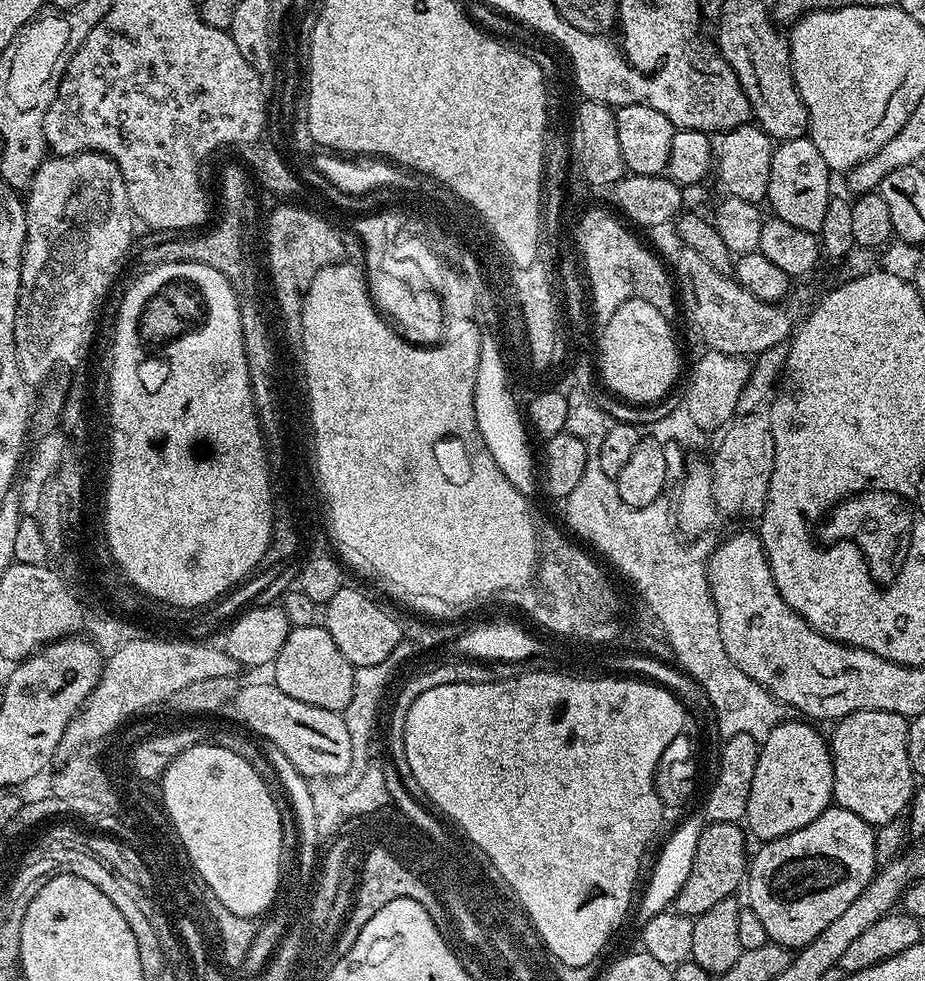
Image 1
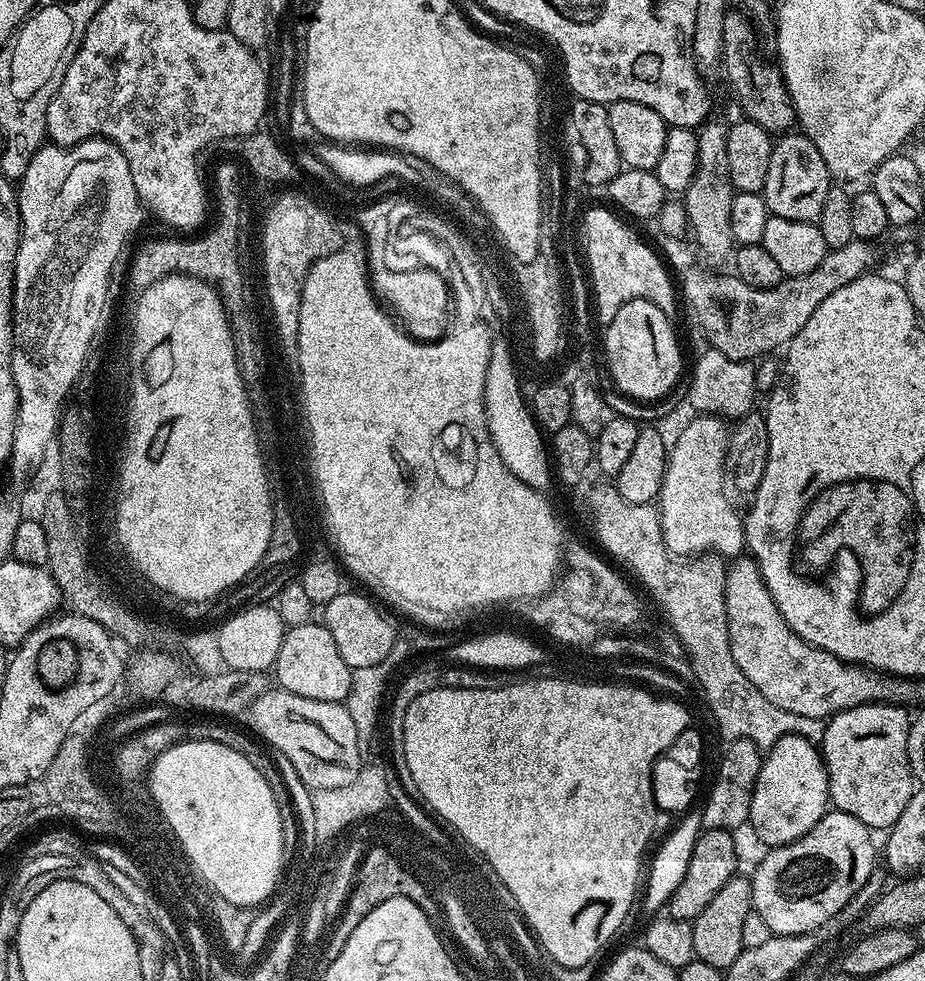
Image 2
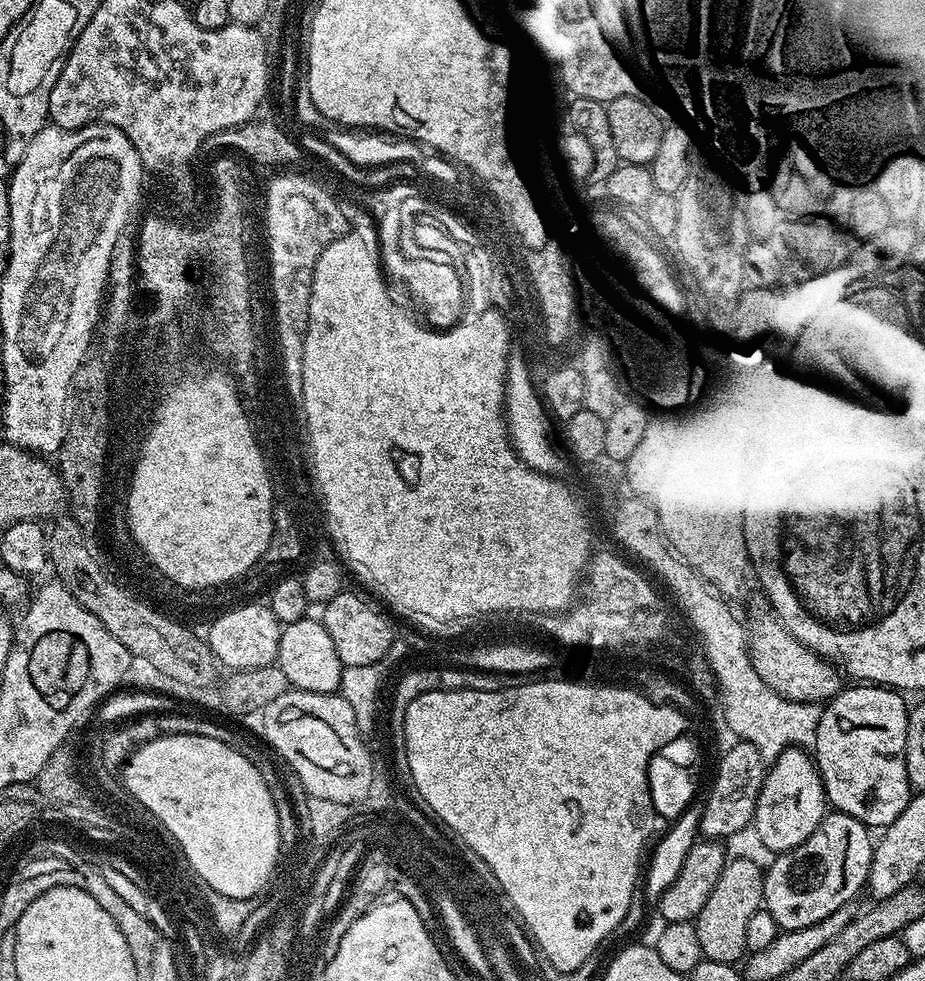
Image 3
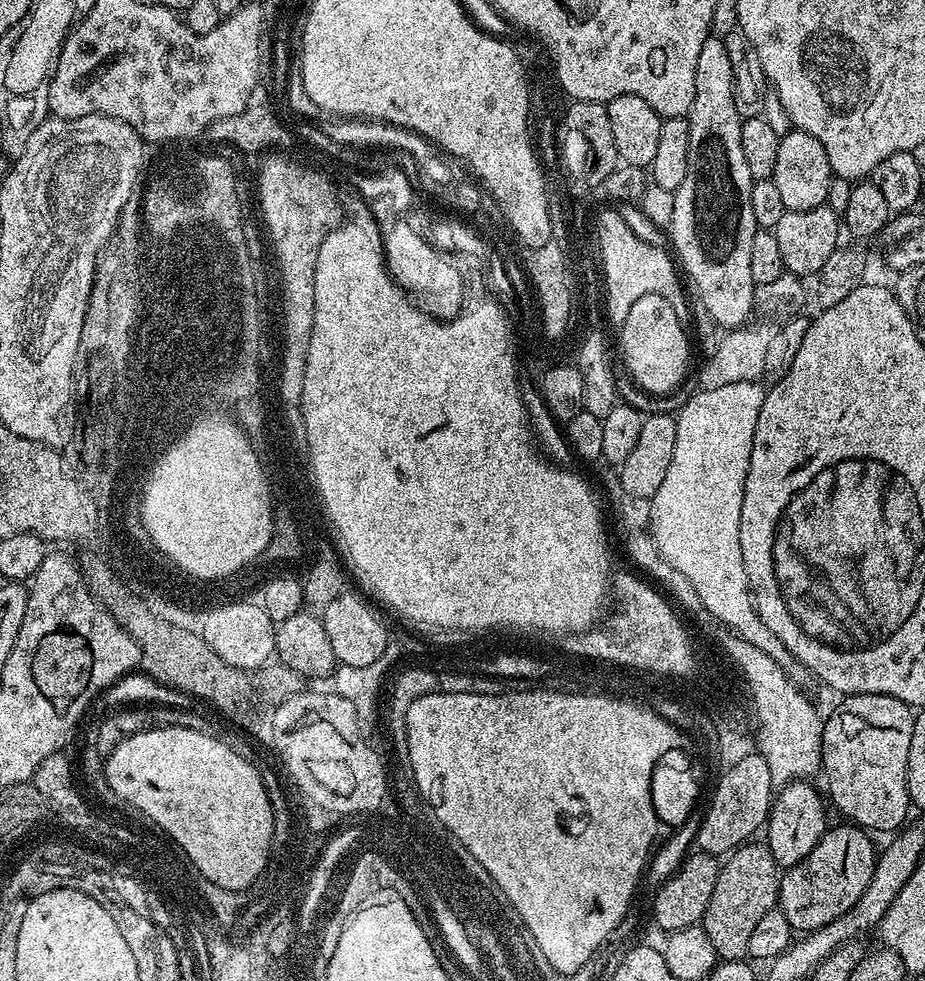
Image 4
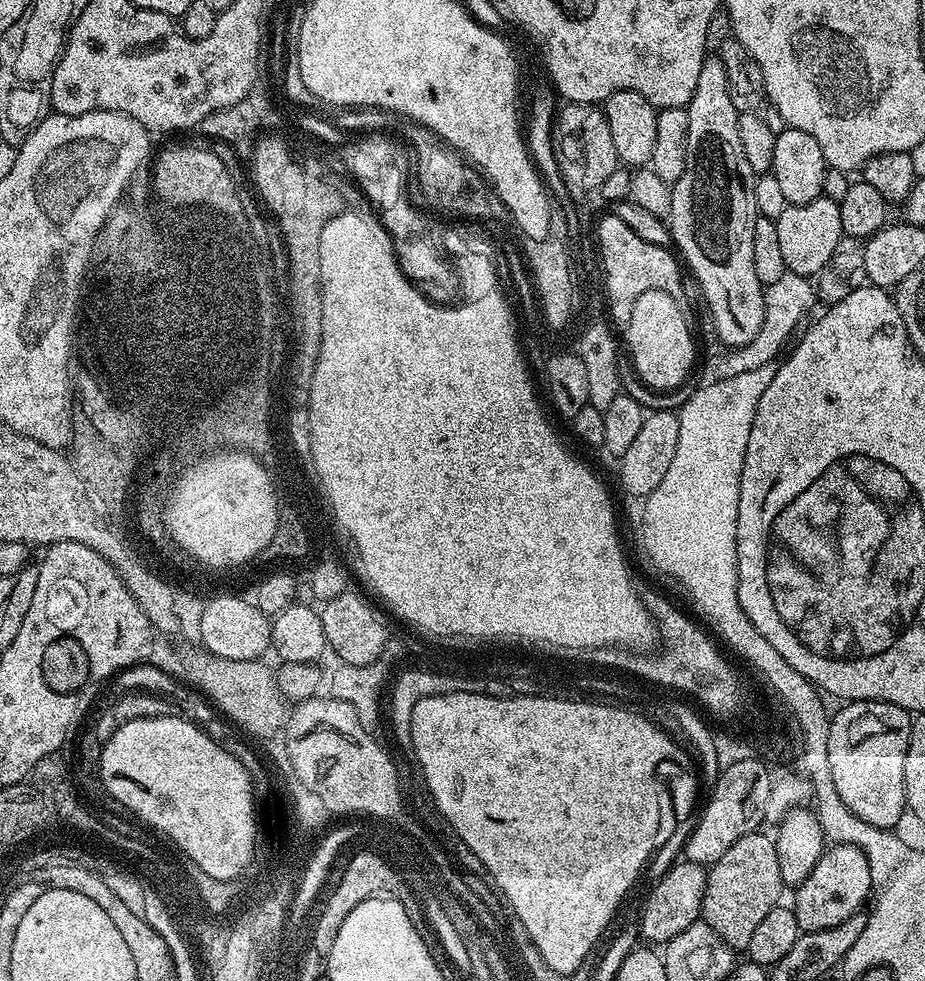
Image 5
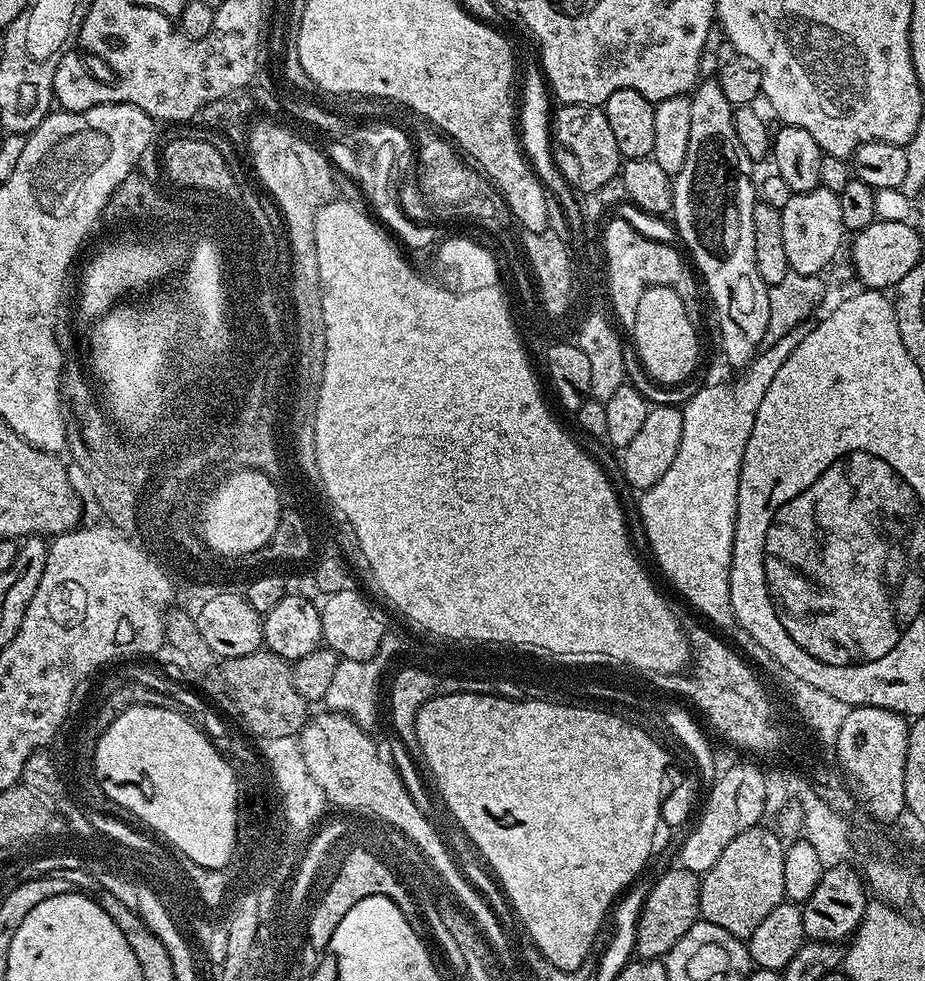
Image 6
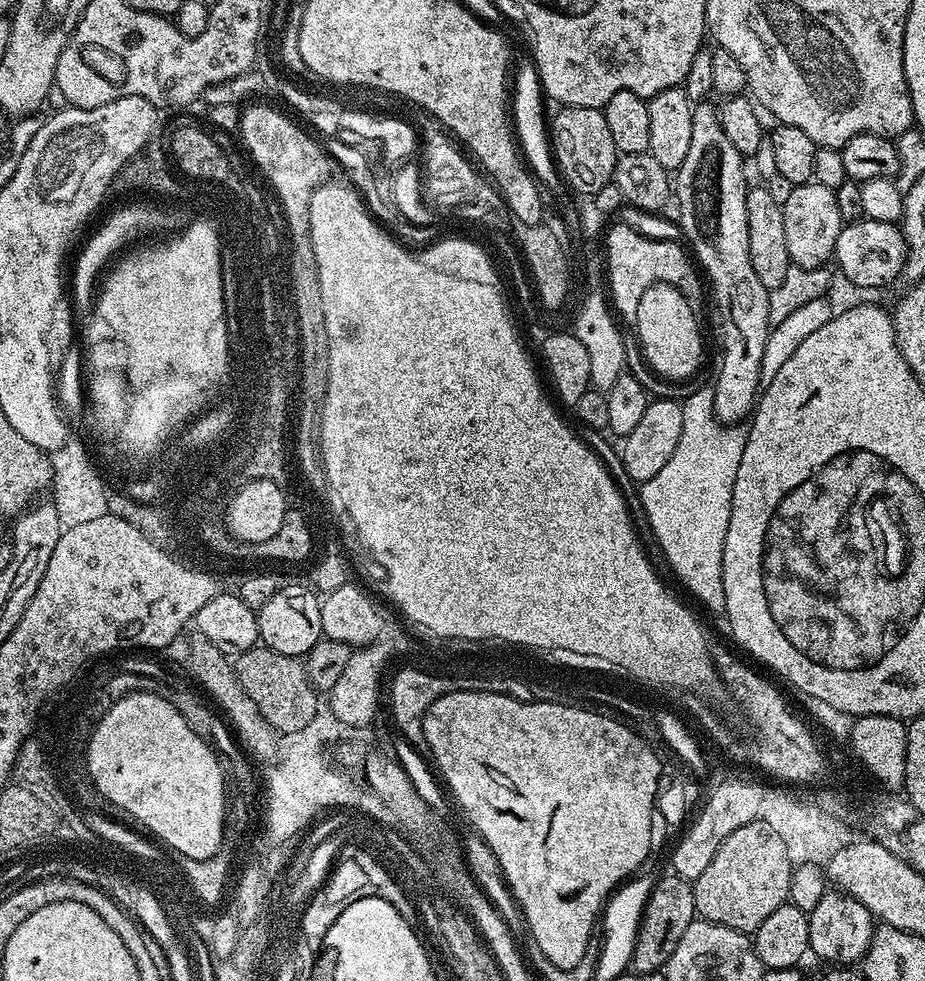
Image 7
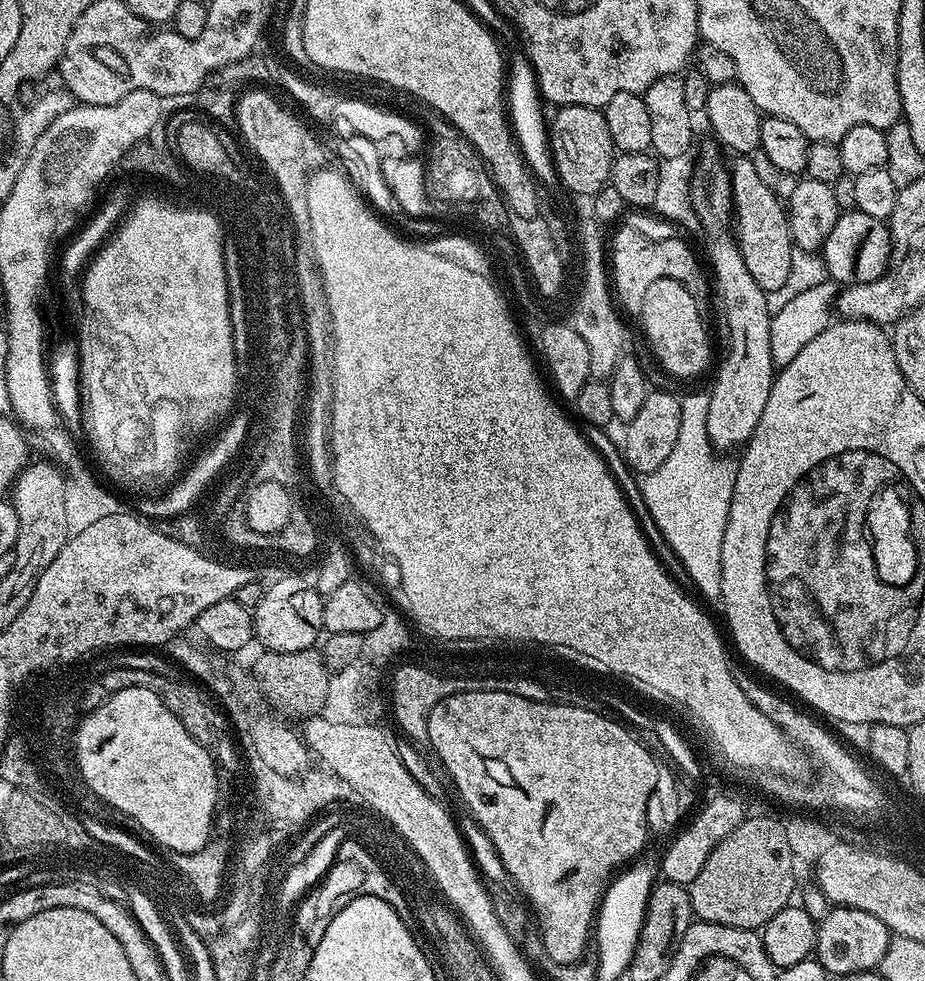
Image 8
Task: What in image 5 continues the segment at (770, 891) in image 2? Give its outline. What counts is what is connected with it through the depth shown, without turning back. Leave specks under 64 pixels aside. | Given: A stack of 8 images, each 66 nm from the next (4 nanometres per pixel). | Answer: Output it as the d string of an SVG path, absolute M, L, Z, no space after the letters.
M833 843L824 851L822 858L818 858L814 870L810 870L810 874L795 889L794 911L800 931L826 930L846 922L846 918L865 907L864 899L872 891L870 865L866 854L858 846Z

